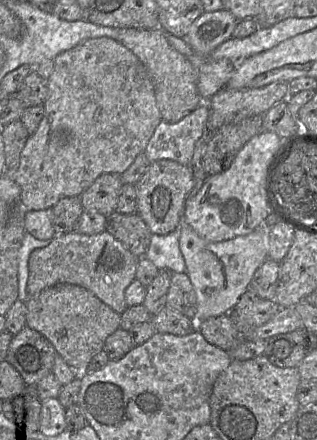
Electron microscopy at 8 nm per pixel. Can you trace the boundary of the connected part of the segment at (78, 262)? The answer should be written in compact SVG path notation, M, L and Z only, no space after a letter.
M107 230L93 235L79 231L55 235L48 246L36 249L30 255L28 298L58 284L73 284L87 289L122 314L127 308L125 291L136 279L139 259Z

